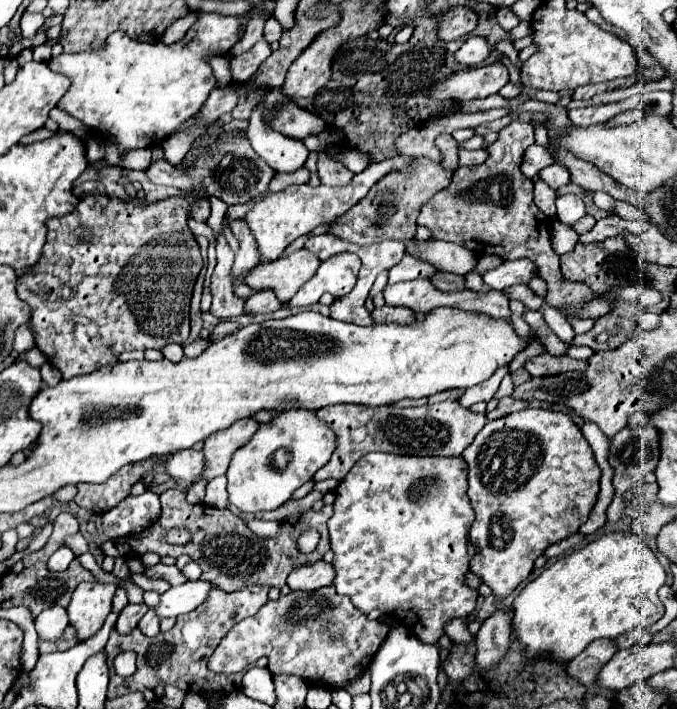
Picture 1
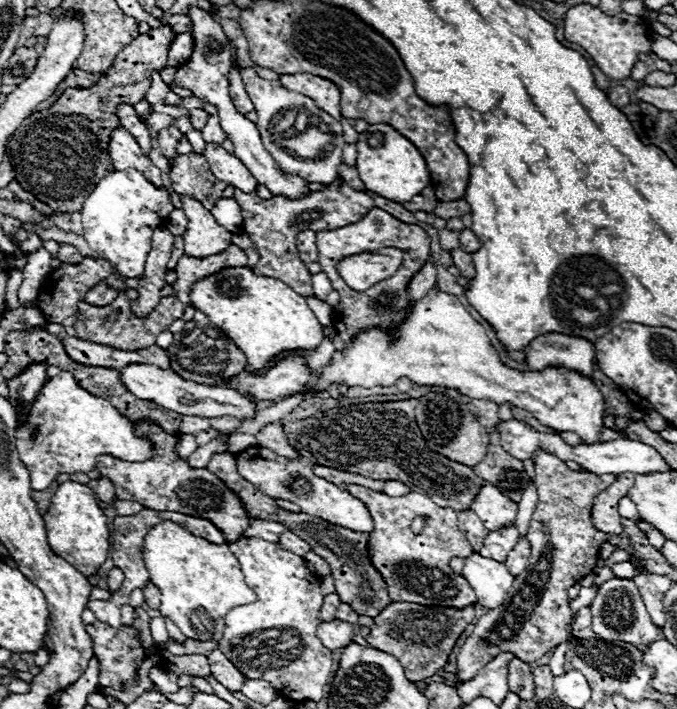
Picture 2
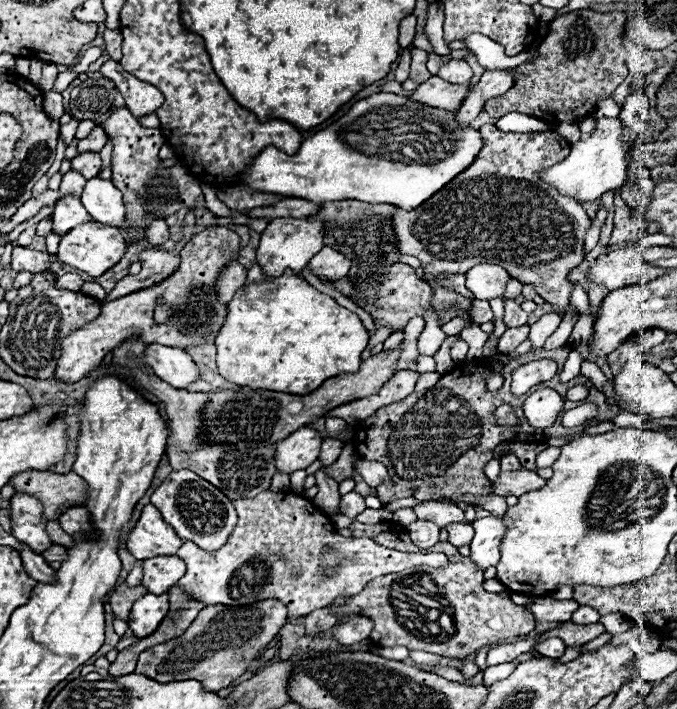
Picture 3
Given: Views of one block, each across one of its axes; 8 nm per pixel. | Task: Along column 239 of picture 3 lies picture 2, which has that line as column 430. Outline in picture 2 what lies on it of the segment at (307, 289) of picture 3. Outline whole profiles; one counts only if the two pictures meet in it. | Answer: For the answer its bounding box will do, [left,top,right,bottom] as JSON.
[318,290,604,446]

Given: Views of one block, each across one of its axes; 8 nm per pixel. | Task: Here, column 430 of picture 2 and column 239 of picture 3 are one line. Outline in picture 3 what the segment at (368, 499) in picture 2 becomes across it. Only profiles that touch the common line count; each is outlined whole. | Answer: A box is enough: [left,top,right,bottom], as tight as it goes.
[176,492,448,618]

